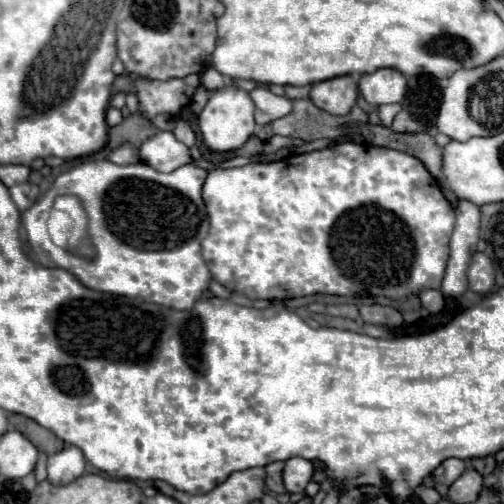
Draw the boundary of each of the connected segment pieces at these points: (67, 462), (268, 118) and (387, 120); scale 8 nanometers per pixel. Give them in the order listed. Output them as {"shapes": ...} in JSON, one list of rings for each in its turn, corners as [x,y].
{"shapes":[[[[68,446],[62,452],[48,456],[48,482],[54,486],[64,486],[84,474],[84,456],[76,446]]],[[[264,86],[254,88],[250,92],[250,96],[256,106],[256,124],[260,124],[260,126],[266,126],[292,112],[292,100],[288,100],[286,96],[276,96]]],[[[384,104],[384,106],[380,106],[378,108],[378,114],[380,114],[380,122],[386,126],[386,128],[390,128],[392,126],[392,120],[394,120],[394,116],[400,112],[400,104]]]]}

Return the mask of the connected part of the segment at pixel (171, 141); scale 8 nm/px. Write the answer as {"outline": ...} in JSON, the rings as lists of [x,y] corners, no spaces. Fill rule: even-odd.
{"outline":[[[156,132],[140,146],[140,160],[160,172],[172,172],[192,162],[190,150],[182,144],[174,132]]]}

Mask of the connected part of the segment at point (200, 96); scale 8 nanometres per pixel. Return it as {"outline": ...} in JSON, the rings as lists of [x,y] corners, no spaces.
{"outline":[[[200,86],[200,88],[194,92],[194,96],[192,96],[192,104],[190,104],[192,112],[194,112],[194,114],[200,114],[200,110],[202,110],[204,104],[206,104],[206,100],[208,100],[208,92],[206,92],[204,86]]]}

